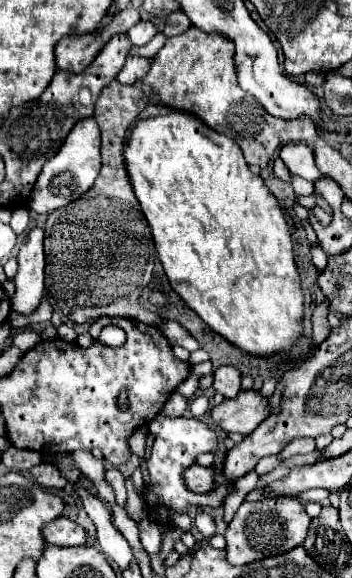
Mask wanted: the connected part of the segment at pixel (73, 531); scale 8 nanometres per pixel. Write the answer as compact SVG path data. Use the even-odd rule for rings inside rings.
M57 517L43 527L43 539L49 545L59 545L59 547L85 545L85 537L87 537L85 529L67 517Z

